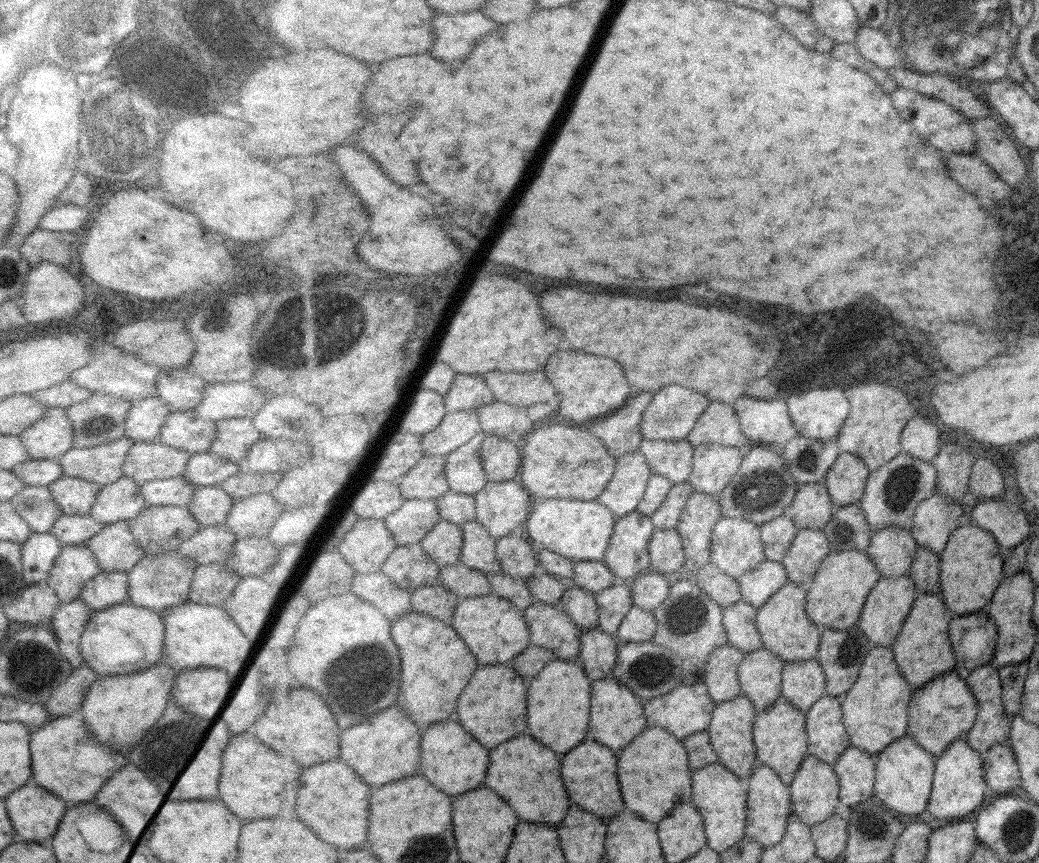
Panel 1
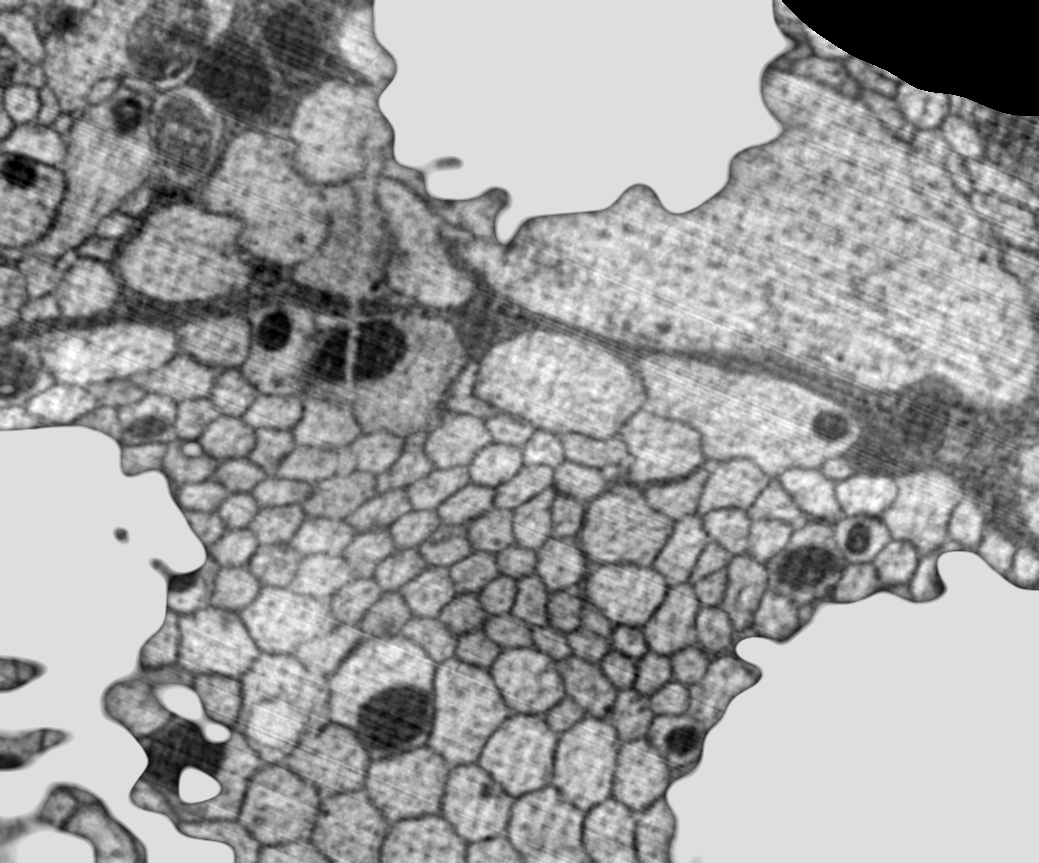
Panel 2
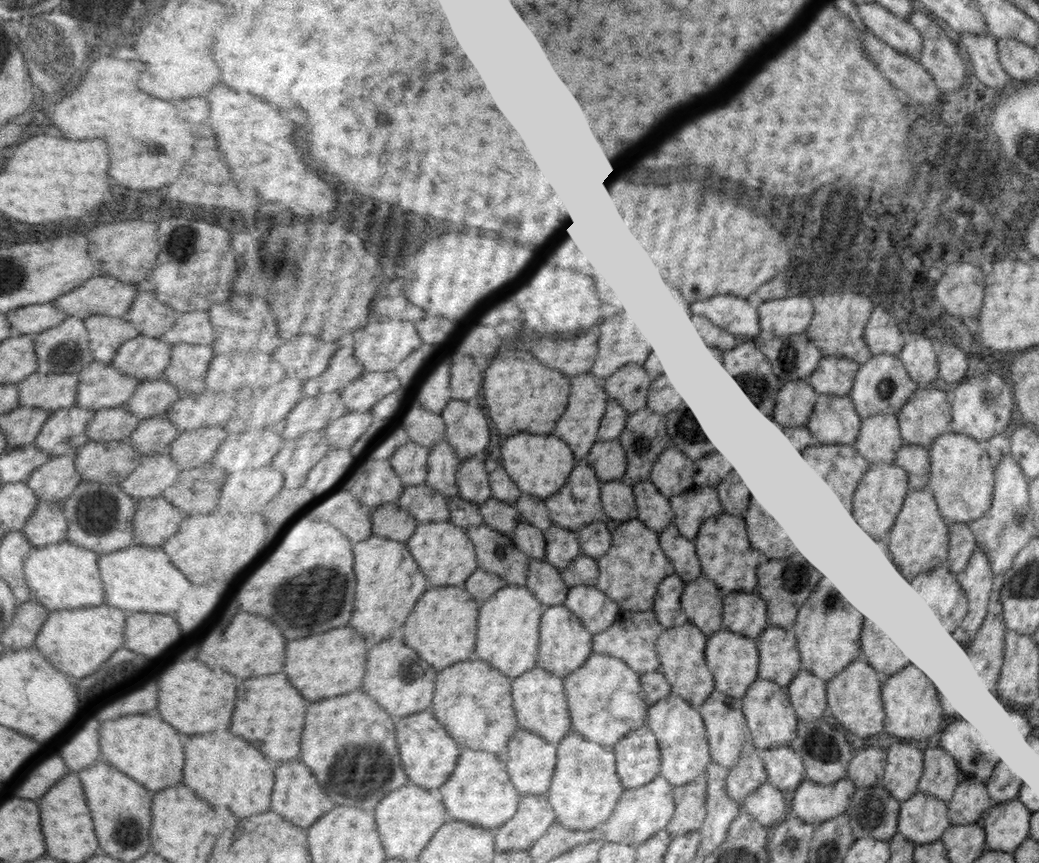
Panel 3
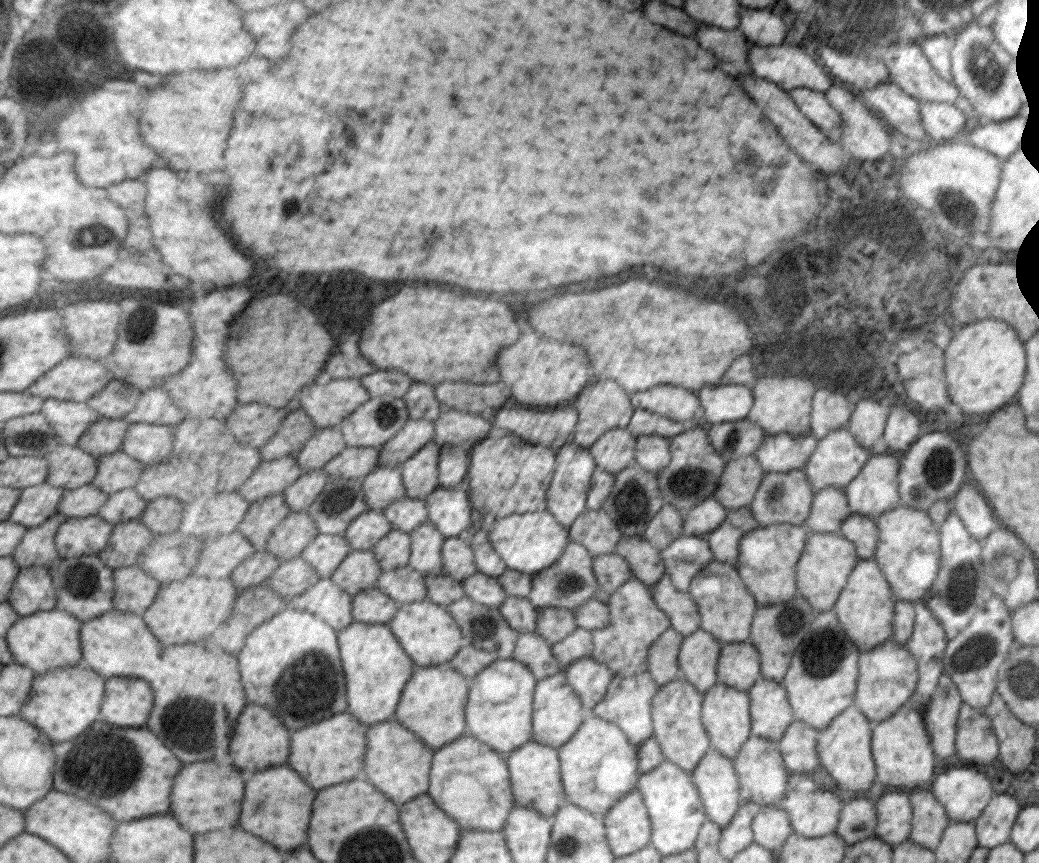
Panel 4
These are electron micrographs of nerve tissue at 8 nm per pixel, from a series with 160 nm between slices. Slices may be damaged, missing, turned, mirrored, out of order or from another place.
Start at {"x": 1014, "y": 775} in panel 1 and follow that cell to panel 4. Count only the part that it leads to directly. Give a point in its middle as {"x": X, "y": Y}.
{"x": 941, "y": 715}

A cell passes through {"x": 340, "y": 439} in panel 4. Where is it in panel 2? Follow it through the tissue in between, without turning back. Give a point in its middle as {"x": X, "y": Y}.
{"x": 431, "y": 493}

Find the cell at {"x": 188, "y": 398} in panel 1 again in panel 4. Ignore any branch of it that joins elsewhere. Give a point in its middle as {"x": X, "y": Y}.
{"x": 116, "y": 399}

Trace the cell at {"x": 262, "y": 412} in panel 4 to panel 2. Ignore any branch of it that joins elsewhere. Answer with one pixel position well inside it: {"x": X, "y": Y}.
{"x": 377, "y": 452}

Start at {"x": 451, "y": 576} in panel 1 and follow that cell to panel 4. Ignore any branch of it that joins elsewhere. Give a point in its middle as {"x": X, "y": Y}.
{"x": 405, "y": 585}

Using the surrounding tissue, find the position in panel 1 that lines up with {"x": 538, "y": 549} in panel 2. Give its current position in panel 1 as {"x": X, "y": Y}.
{"x": 483, "y": 488}

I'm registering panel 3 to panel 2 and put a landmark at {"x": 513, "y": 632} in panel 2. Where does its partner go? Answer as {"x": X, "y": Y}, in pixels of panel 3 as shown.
{"x": 424, "y": 509}

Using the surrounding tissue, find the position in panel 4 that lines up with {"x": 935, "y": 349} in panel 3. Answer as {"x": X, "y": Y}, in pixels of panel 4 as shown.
{"x": 883, "y": 426}

